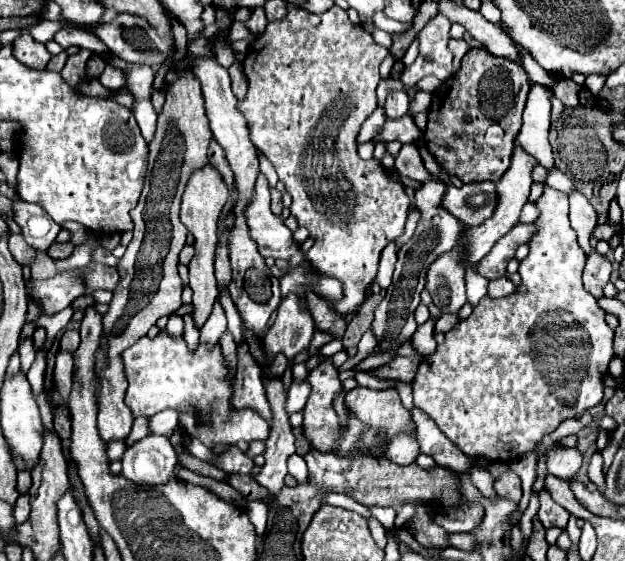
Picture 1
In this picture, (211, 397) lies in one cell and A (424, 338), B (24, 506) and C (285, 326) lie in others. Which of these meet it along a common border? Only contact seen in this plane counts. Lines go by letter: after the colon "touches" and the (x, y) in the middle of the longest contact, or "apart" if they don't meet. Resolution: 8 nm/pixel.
A: apart
B: apart
C: apart

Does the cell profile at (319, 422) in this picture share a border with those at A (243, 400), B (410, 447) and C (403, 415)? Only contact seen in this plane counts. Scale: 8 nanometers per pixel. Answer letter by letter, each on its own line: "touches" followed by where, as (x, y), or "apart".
A: apart
B: touches (386, 448)
C: touches (366, 428)

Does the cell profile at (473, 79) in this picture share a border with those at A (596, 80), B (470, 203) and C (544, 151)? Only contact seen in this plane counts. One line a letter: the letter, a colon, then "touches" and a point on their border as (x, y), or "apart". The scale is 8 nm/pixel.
A: apart
B: touches (480, 181)
C: touches (521, 116)

